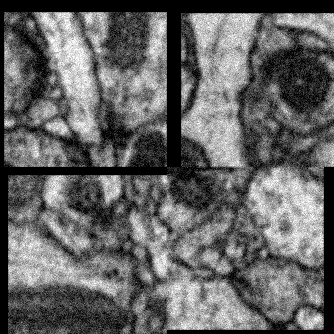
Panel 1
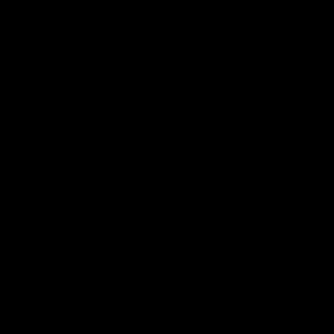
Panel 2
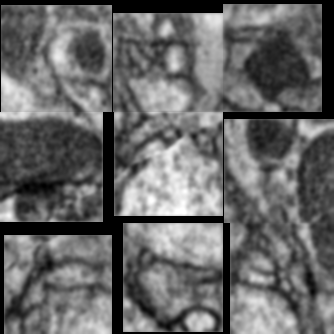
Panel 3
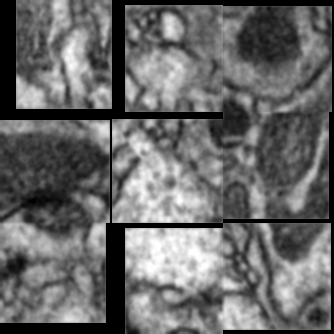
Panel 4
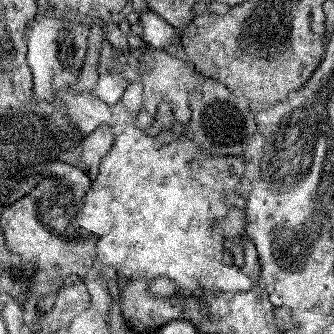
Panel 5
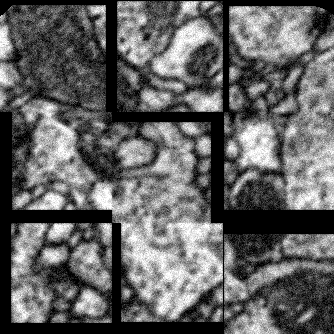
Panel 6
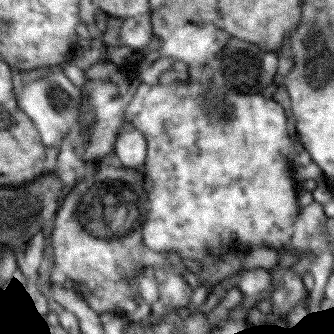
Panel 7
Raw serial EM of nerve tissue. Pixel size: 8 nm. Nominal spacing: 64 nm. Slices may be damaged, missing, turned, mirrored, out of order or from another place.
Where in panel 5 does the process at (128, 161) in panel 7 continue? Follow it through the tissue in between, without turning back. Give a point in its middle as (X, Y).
(96, 146)

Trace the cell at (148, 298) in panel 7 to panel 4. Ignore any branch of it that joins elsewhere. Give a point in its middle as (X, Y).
(35, 311)

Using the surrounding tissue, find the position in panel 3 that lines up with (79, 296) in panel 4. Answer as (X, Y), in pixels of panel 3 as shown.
(106, 302)

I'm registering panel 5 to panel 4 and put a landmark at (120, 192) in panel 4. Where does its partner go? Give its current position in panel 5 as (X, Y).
(101, 168)

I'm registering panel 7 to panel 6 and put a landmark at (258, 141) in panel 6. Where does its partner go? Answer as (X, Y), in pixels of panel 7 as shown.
(180, 44)

